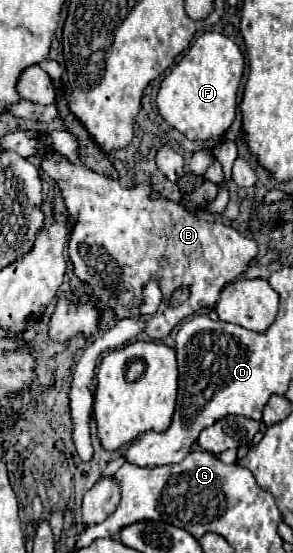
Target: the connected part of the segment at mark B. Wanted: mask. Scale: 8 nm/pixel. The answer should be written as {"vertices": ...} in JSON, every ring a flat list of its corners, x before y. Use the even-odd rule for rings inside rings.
{"vertices":[[44,155,40,165,60,187,68,215,72,217,68,255,74,263,74,273,80,281,90,283,98,303,124,319,136,311,146,281,154,275,160,279,164,297,144,329,150,339,162,339,184,317,204,307,214,307,222,287,242,275,250,259,258,253,252,239,242,237,236,229,206,213,186,211,168,199,150,201,148,193,152,187,148,181,124,189,118,181,88,167,72,167,60,155],[178,287,190,287,190,297,186,303,172,307,168,299]]}

